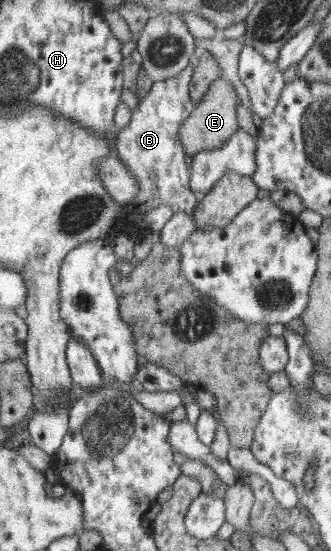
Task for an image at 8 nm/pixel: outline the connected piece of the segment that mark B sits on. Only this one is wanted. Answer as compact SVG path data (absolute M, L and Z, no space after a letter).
M195 63L190 64L183 72L180 72L176 77L168 78L167 80L160 80L155 83L145 98L139 99L136 109L133 111L133 120L129 126L125 126L119 134L117 134L114 141L115 155L123 162L123 165L129 169L137 178L139 183L139 194L135 200L125 204L120 208L119 214L121 217L117 218L117 224L113 226L111 232L127 230L135 233L141 233L140 224L137 221L131 219L131 222L125 222L129 219L129 206L137 206L135 208L138 216L144 216L148 214L152 208L161 207L162 205L168 205L175 213L186 212L192 214L198 204L199 198L196 197L196 193L193 192L190 185L190 179L192 178L192 172L189 172L189 164L187 164L187 154L181 140L180 130L181 126L185 124L185 120L189 119L189 116L193 115L193 111L198 107L198 100L192 99L191 86L194 85L195 80L193 78L193 68Z

